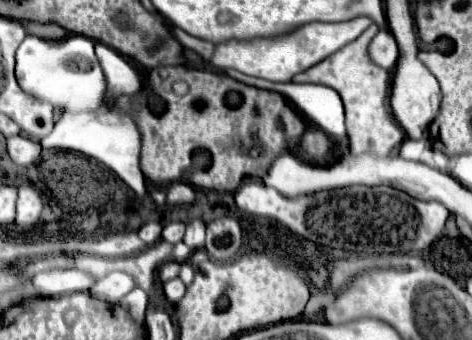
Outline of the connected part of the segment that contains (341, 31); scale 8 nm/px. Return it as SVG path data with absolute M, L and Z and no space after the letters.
M357 16L353 20L335 22L335 24L311 22L279 38L255 38L251 42L225 42L215 48L215 56L211 58L211 64L221 70L235 68L243 74L265 78L271 82L289 82L291 76L307 70L309 66L315 66L327 54L343 48L343 44L349 44L351 40L361 36L371 24L373 20L369 16Z

